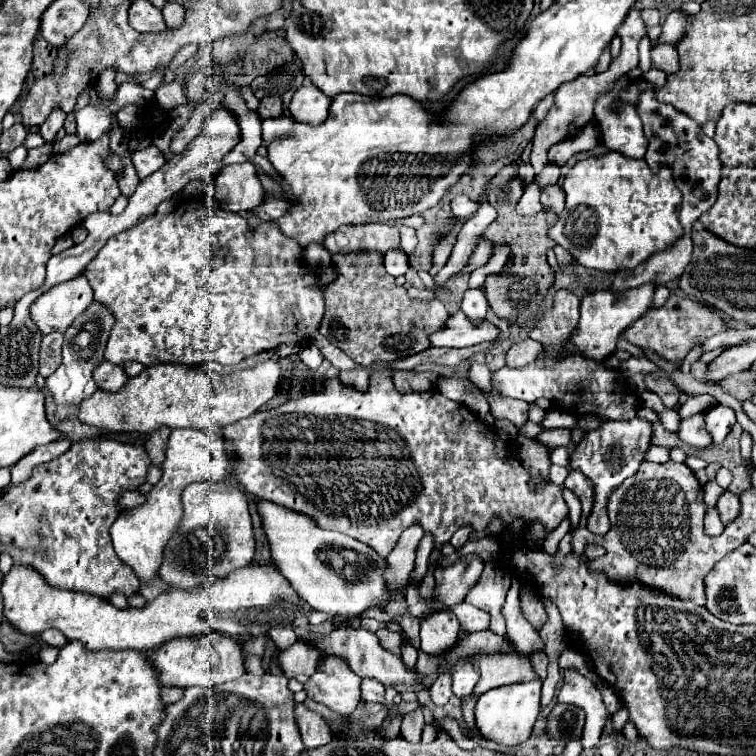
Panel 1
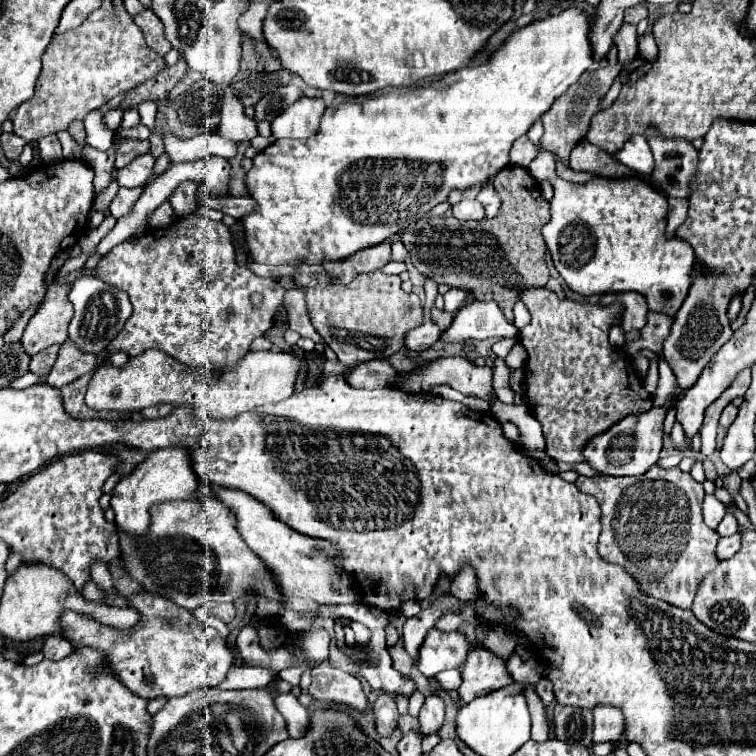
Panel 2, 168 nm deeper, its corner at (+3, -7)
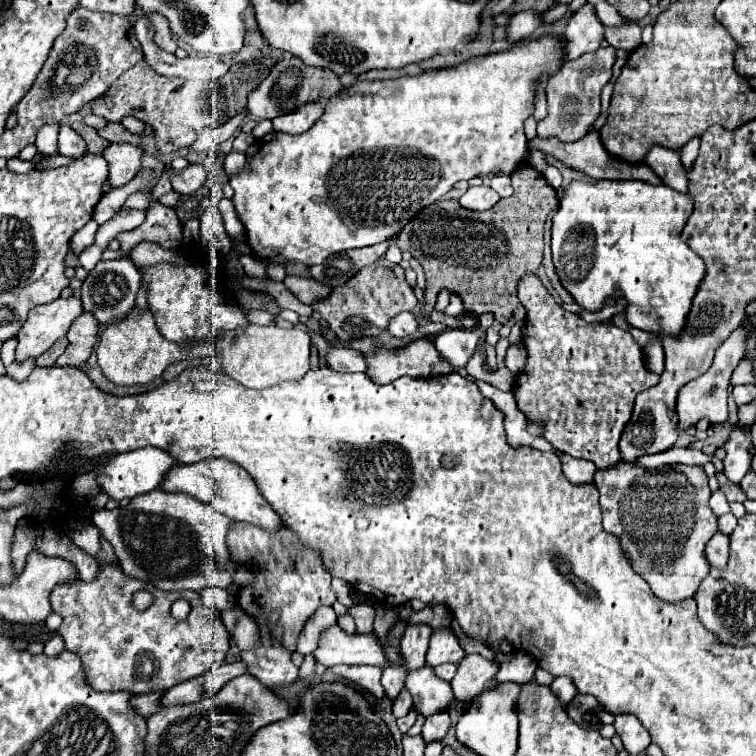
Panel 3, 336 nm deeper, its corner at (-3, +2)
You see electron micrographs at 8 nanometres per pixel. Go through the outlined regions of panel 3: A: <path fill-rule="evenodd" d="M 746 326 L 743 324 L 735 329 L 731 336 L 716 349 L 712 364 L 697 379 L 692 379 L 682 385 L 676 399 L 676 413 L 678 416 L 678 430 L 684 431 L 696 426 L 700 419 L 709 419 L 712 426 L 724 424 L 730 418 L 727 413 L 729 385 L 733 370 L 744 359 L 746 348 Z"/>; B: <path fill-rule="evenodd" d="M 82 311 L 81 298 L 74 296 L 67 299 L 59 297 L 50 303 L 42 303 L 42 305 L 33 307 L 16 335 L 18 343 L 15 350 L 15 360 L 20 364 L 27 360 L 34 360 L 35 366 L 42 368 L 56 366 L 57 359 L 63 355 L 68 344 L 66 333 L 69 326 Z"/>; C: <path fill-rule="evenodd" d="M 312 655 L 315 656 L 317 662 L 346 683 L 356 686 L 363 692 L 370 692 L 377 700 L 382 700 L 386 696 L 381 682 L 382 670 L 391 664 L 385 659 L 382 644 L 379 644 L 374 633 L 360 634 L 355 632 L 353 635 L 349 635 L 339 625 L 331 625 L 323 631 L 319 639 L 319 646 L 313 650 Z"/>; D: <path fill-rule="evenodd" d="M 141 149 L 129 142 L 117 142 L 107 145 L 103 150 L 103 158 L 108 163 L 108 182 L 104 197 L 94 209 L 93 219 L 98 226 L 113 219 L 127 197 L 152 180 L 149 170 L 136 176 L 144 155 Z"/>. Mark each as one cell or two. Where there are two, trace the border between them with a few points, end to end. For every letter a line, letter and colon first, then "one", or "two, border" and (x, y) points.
A: one
B: two, border (66, 336), (61, 336), (47, 350), (33, 359)
C: two, border (329, 669), (334, 664), (339, 663), (375, 664), (382, 669)
D: two, border (136, 177), (121, 186), (107, 187)

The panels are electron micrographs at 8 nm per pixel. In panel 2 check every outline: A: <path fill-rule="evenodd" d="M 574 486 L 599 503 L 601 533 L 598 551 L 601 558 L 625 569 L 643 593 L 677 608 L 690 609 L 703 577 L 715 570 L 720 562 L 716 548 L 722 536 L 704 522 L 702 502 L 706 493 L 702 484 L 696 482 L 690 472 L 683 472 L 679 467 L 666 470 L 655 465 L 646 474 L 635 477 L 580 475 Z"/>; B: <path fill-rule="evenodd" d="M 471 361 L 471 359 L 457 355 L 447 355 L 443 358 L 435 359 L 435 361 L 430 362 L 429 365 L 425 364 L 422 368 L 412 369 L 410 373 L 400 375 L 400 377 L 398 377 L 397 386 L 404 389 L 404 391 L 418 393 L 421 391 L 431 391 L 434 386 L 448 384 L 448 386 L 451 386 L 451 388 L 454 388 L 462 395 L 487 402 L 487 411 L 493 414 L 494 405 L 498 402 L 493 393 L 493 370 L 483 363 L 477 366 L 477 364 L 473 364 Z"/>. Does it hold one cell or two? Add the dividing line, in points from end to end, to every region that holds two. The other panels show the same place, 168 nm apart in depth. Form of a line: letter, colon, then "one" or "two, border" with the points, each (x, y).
A: one
B: one

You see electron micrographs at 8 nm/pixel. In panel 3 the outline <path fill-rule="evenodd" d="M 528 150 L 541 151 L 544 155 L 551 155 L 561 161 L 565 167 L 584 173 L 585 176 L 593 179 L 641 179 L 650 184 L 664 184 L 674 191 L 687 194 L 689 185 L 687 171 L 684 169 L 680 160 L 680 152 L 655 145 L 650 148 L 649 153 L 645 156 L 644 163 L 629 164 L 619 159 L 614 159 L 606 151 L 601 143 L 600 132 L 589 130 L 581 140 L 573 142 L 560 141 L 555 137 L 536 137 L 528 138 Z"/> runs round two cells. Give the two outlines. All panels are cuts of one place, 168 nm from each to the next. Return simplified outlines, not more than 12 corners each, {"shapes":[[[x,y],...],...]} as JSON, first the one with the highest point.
{"shapes":[[[589,130],[581,140],[528,138],[565,167],[593,179],[662,184],[647,164],[614,159]],[[655,145],[644,162],[662,184],[688,193],[680,152]]]}

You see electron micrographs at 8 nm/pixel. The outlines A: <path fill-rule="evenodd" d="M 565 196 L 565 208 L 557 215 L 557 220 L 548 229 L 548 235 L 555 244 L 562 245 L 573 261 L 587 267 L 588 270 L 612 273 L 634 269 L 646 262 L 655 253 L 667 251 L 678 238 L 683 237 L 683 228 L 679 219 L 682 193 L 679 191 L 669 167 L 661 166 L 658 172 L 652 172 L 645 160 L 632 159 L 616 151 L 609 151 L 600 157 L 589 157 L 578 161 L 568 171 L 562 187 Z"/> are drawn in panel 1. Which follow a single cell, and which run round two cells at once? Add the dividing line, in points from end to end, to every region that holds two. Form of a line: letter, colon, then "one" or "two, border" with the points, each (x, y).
A: one

